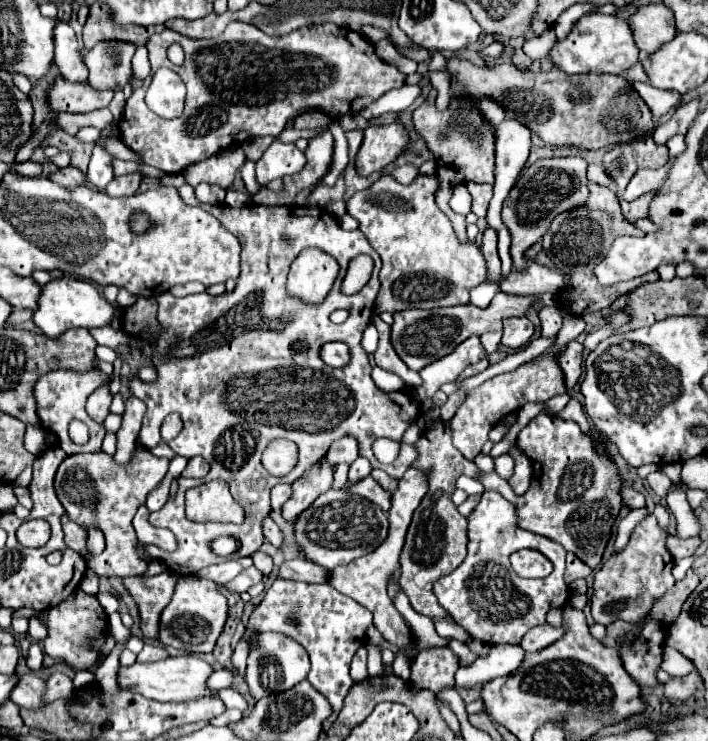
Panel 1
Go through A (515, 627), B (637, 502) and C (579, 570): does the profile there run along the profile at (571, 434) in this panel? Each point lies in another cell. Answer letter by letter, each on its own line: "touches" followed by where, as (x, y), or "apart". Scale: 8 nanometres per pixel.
A: touches (520, 527)
B: touches (619, 494)
C: touches (581, 560)

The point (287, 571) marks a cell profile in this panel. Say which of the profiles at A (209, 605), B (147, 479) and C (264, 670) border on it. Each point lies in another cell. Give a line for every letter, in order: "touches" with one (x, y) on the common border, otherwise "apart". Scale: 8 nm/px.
A: apart
B: apart
C: apart

